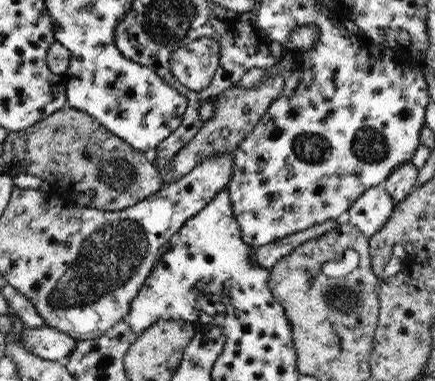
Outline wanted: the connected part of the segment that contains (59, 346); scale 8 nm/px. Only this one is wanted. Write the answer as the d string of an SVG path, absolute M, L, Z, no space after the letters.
M46 325L25 328L20 332L20 342L31 354L43 360L64 362L75 348L76 339Z

